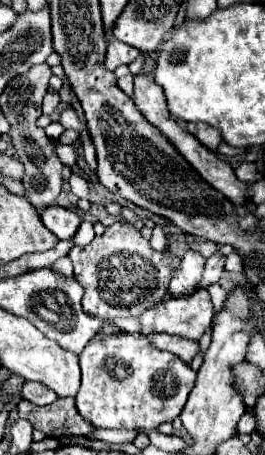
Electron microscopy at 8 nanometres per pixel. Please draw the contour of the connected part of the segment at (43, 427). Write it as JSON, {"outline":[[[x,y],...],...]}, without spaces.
{"outline":[[[63,397],[57,399],[51,405],[37,407],[25,399],[19,401],[17,405],[19,417],[27,419],[33,429],[43,431],[47,437],[61,437],[61,435],[85,435],[93,431],[91,423],[87,423],[79,411],[75,409],[75,399],[73,397]]]}

